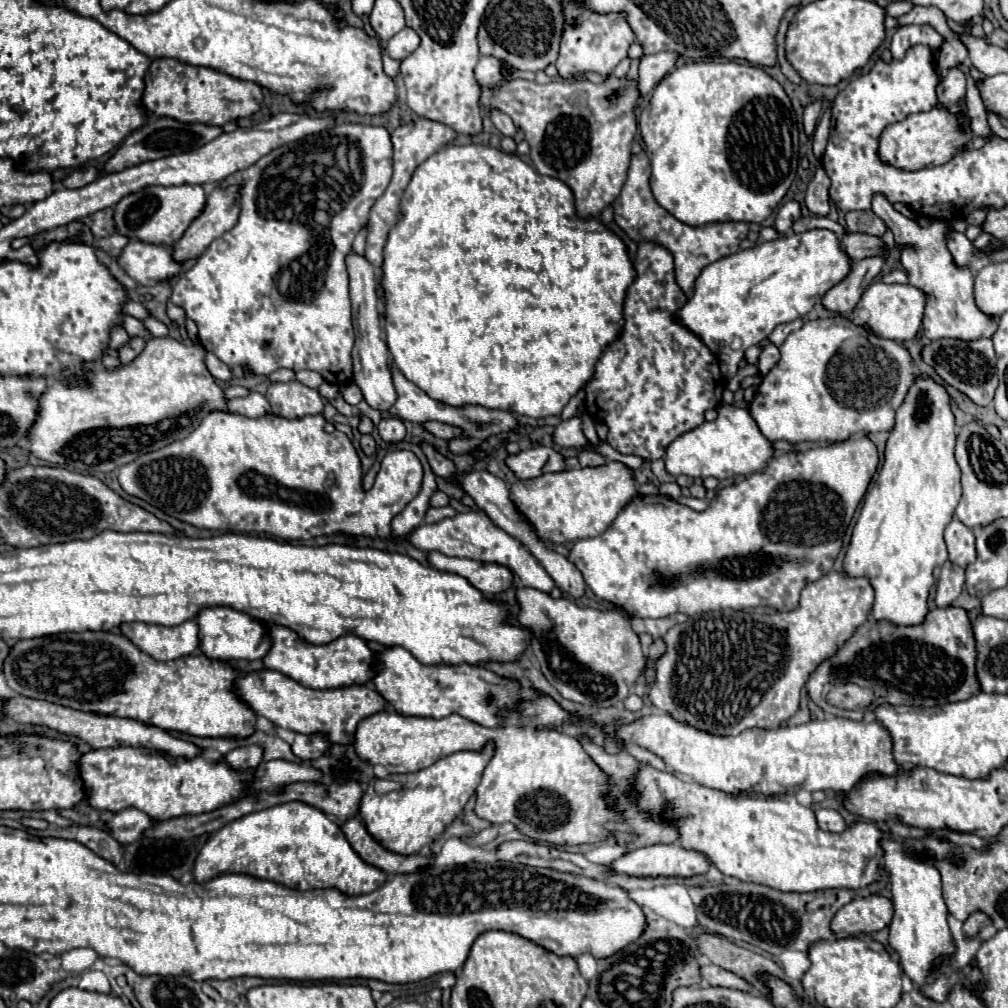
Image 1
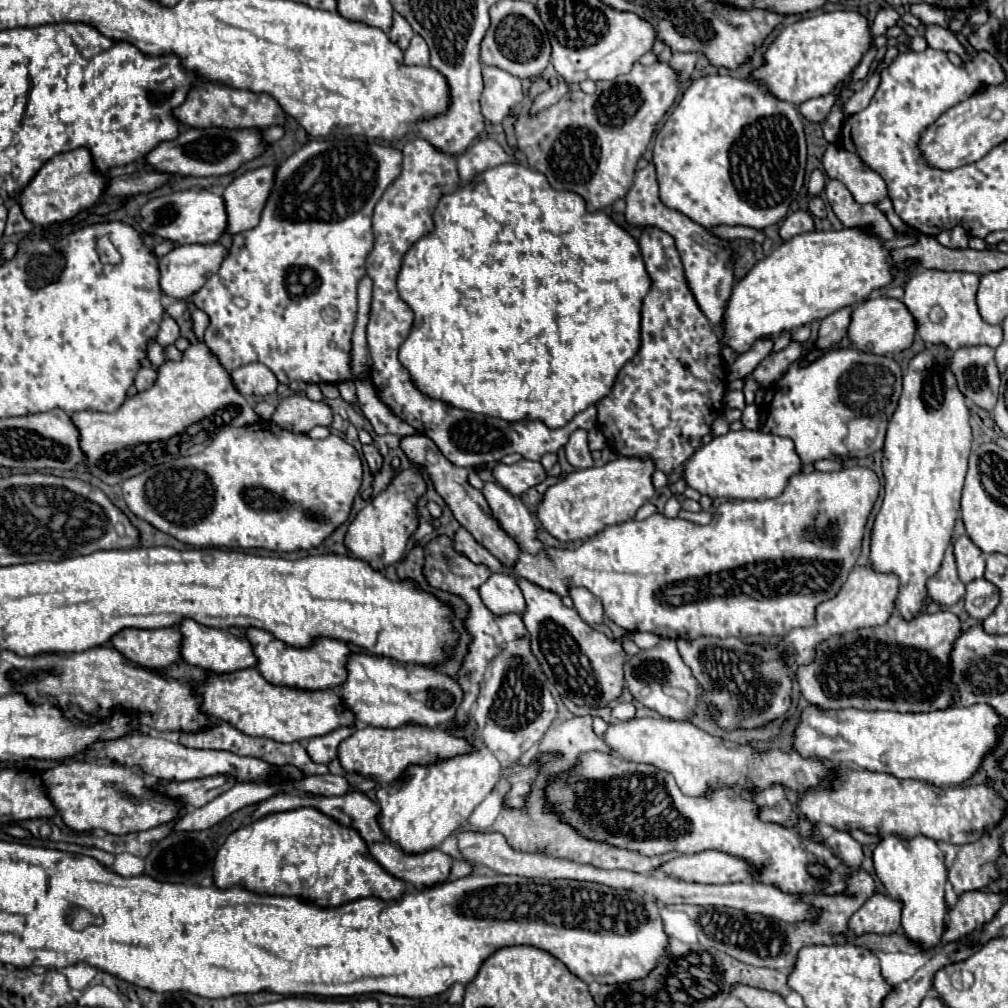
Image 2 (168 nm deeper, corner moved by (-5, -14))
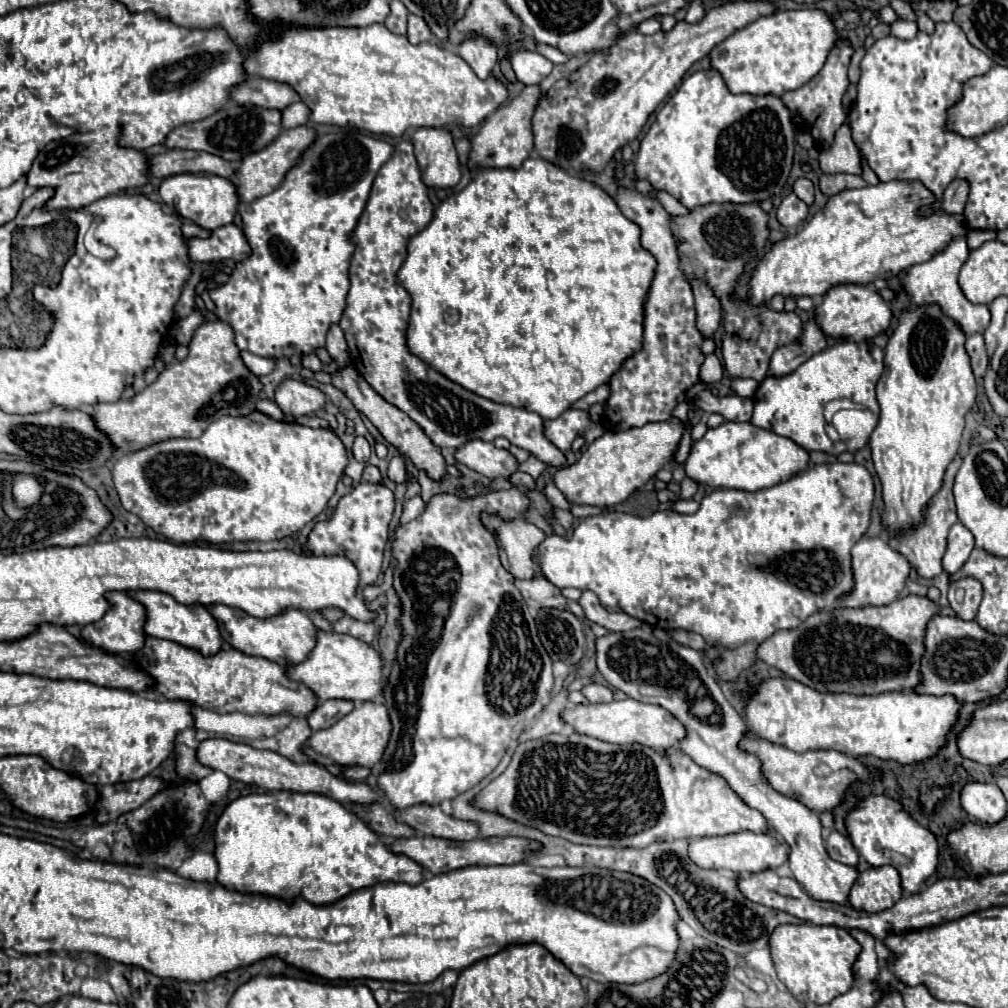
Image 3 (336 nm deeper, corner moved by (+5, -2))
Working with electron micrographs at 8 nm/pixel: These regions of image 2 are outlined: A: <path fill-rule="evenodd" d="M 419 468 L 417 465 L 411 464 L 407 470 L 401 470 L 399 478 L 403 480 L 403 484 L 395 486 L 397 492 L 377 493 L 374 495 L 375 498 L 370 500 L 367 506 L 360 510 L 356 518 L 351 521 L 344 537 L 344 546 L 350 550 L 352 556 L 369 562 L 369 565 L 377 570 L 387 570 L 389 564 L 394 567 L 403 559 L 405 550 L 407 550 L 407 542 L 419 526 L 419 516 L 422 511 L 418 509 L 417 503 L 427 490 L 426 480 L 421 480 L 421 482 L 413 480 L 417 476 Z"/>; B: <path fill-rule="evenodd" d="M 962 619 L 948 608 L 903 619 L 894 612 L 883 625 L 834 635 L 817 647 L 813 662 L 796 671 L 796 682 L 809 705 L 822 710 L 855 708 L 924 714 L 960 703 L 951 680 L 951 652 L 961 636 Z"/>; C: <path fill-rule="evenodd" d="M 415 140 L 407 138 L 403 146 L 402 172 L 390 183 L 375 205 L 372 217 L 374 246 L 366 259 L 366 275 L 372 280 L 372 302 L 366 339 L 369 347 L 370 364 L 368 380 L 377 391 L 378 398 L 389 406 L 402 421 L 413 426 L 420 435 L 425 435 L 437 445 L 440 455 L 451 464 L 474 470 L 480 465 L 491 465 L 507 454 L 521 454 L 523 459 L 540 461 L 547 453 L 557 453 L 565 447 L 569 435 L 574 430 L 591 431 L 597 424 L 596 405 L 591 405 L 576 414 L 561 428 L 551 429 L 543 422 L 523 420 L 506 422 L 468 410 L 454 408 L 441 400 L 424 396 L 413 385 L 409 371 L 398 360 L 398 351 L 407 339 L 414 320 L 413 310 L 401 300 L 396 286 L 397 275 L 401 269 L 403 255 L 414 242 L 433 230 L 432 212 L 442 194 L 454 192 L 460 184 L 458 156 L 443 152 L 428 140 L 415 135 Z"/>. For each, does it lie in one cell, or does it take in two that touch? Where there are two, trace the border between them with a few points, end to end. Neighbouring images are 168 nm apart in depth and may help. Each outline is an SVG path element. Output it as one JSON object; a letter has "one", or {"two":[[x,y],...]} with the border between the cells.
{"A":"one","B":"one","C":"one"}

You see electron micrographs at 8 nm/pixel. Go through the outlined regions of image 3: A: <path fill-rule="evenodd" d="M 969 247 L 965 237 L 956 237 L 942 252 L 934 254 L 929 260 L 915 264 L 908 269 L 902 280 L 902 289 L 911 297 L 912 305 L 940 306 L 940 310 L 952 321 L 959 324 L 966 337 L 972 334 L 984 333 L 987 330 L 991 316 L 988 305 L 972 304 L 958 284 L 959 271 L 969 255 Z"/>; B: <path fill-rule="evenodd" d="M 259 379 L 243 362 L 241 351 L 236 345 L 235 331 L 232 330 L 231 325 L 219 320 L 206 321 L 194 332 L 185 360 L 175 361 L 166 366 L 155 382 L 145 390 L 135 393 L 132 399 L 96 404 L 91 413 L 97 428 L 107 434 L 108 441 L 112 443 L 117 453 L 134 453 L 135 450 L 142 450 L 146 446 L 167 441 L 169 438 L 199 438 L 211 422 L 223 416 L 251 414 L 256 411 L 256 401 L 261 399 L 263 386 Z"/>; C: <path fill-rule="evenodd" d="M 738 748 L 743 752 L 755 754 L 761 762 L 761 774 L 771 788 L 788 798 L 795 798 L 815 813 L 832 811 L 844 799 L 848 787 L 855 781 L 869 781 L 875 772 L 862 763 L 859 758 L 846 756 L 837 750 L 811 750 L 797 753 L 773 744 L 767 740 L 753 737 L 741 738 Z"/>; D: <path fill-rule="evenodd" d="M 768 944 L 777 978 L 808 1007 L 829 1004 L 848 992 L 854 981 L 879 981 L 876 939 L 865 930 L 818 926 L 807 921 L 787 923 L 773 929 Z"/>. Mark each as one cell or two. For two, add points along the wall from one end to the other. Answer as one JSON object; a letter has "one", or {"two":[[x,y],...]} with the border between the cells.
{"A":"one","B":"one","C":"one","D":{"two":[[848,929],[850,936],[859,945],[852,966],[852,974],[856,980]]}}

